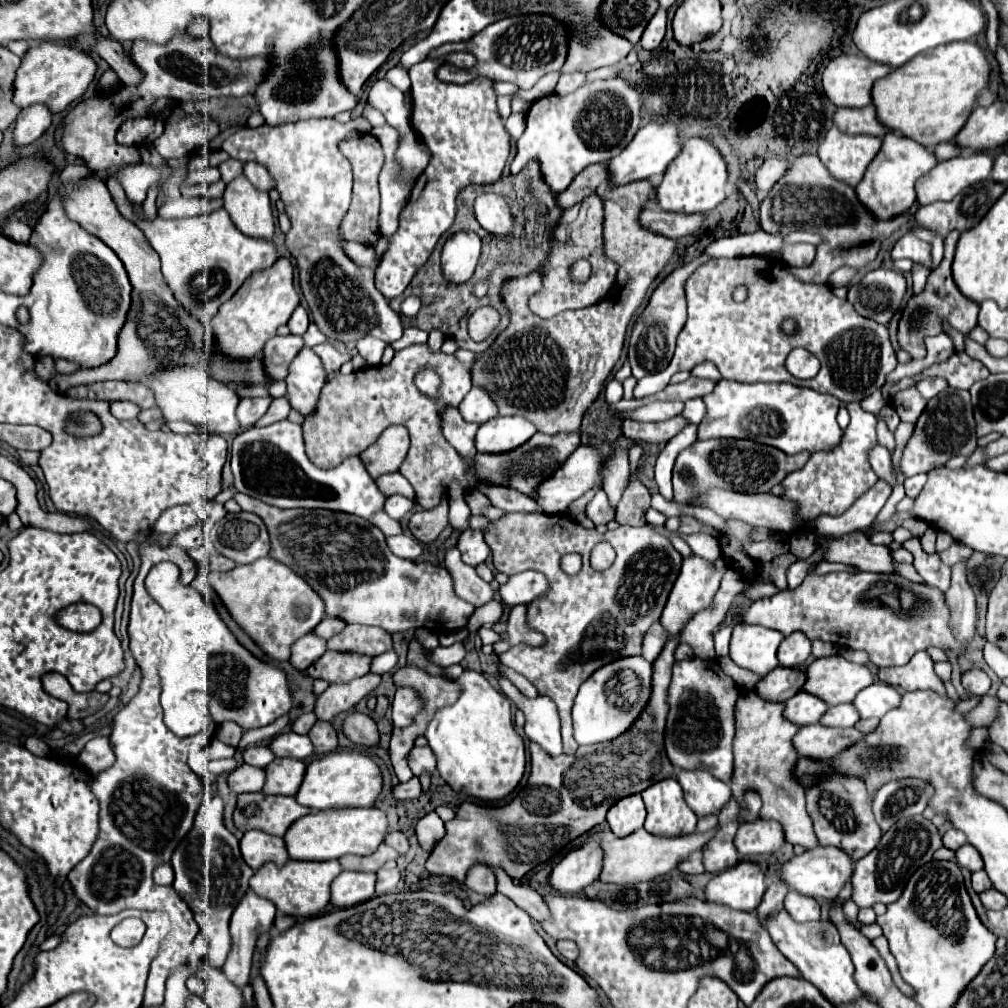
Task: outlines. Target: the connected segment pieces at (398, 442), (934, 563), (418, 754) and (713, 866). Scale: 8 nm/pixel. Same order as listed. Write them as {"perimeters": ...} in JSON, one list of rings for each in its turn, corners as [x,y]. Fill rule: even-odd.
{"perimeters":[[[[393,425],[383,431],[375,445],[365,449],[359,457],[363,459],[369,475],[377,479],[383,473],[397,471],[409,449],[409,433],[401,425]]],[[[917,537],[909,539],[903,543],[903,547],[907,551],[913,553],[915,561],[913,561],[913,567],[917,569],[917,573],[923,577],[923,581],[931,587],[937,587],[941,591],[947,591],[949,589],[949,581],[951,581],[951,569],[947,569],[947,565],[941,565],[939,563],[939,557],[937,553],[929,555],[921,549],[921,543]]],[[[427,745],[425,747],[413,747],[413,751],[409,753],[409,767],[417,777],[423,773],[433,775],[437,771],[437,757]]],[[[731,797],[731,801],[719,811],[721,829],[705,845],[705,851],[703,851],[703,863],[705,863],[705,869],[709,873],[721,873],[721,871],[735,867],[739,863],[739,853],[737,853],[735,843],[733,843],[733,837],[735,837],[737,827],[739,827],[735,821],[735,815],[739,813],[737,809],[739,809],[739,805]]]]}

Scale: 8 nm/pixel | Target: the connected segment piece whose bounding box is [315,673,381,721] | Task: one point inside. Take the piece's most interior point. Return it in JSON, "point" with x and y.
{"point":[338,698]}

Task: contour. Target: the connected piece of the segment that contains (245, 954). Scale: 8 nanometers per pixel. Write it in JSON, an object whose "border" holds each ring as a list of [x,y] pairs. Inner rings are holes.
{"border":[[[251,889],[249,893],[245,893],[245,897],[239,901],[237,909],[233,911],[231,917],[231,937],[233,937],[233,949],[229,953],[229,959],[223,967],[225,977],[237,987],[237,989],[245,989],[245,985],[249,985],[249,971],[251,971],[251,957],[253,957],[253,949],[255,949],[255,941],[259,937],[259,933],[267,931],[273,925],[277,907],[273,905],[273,901],[269,899],[261,899],[259,895],[255,895]]]}

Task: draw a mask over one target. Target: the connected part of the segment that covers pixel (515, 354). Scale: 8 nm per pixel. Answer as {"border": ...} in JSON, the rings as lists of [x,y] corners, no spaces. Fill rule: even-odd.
{"border":[[[595,163],[571,181],[567,191],[559,195],[559,205],[571,207],[591,193],[605,197],[605,255],[621,265],[611,297],[585,309],[563,311],[553,319],[515,315],[515,281],[511,279],[501,291],[511,311],[511,323],[471,367],[473,383],[489,391],[499,407],[499,415],[521,415],[529,419],[537,431],[547,435],[579,431],[585,411],[599,397],[609,373],[619,361],[627,327],[641,307],[649,285],[667,267],[677,249],[673,239],[643,229],[639,221],[641,209],[655,195],[651,181],[631,181],[611,187],[609,167]],[[549,337],[559,347],[561,359],[555,359]]]}

